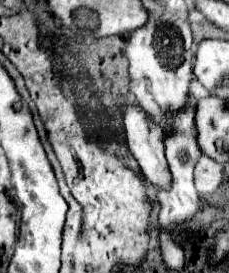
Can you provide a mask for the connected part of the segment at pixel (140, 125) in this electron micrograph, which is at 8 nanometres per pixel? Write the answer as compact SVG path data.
M137 105L123 109L123 123L129 151L137 159L143 177L157 189L169 189L171 173L165 159L161 131L157 131L157 127L149 127L149 119L137 111Z

